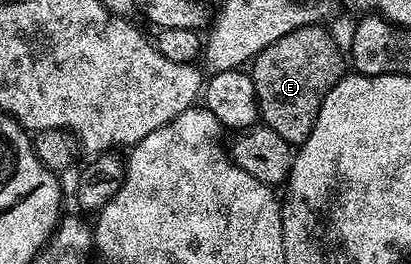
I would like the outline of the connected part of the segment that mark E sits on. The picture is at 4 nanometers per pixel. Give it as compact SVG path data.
M327 26L296 27L286 37L278 37L269 47L264 47L250 63L250 74L254 81L254 89L260 106L260 119L263 126L274 129L278 137L286 142L299 145L310 137L310 129L314 129L314 121L318 117L318 109L330 93L330 89L346 74L346 55L340 52L341 44L333 39Z

